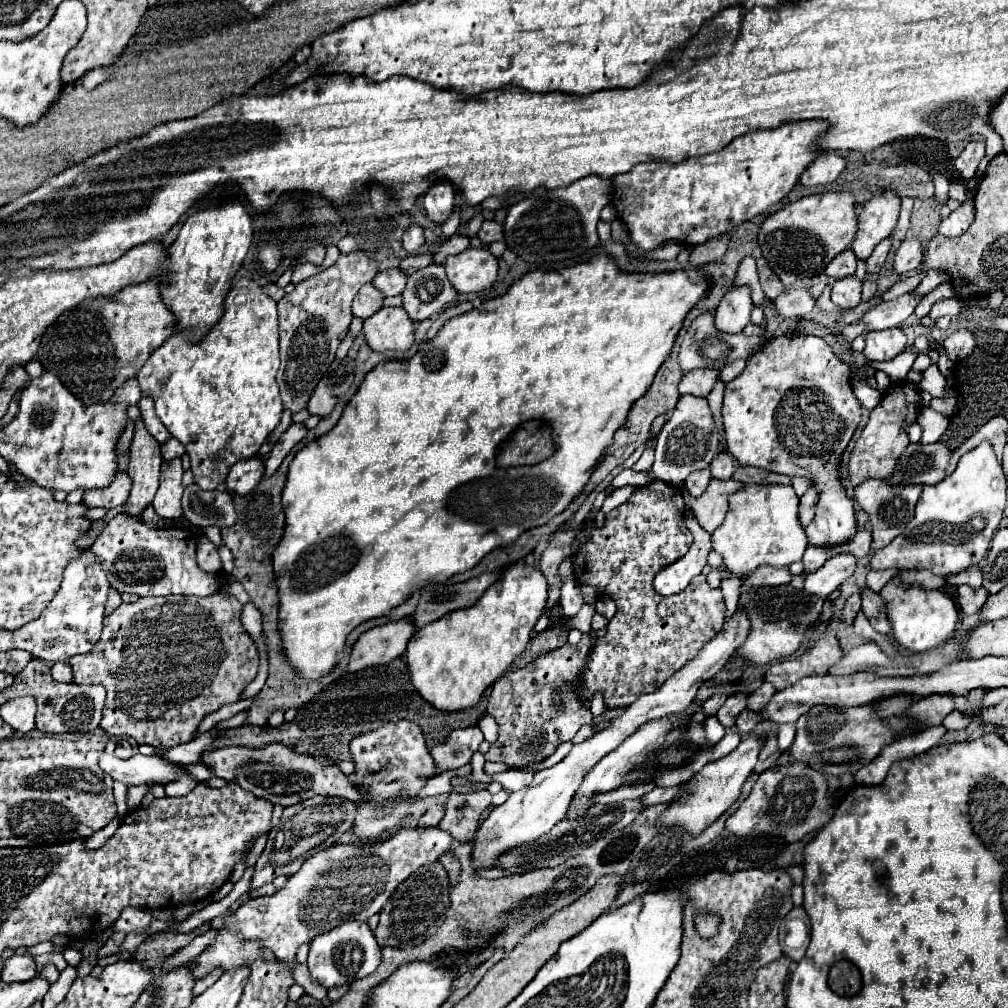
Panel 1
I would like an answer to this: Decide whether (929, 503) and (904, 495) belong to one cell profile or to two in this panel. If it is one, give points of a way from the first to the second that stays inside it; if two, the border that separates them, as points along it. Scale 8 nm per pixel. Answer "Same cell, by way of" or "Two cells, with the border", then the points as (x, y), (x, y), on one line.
Two cells, with the border (875, 550), (886, 547), (888, 543), (891, 543), (898, 535), (904, 532), (906, 525), (915, 515), (916, 505), (925, 486)

